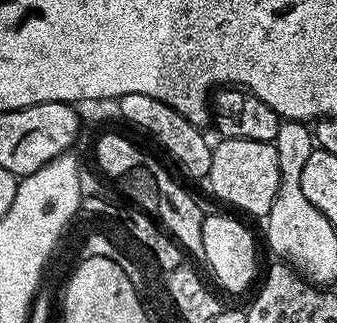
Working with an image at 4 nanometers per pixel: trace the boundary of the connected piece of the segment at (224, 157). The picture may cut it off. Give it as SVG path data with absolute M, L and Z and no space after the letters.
M254 139L217 140L212 150L212 162L207 175L207 184L212 184L212 193L221 197L228 205L253 213L260 219L267 218L278 191L280 172L278 171L278 151L273 143L254 143Z

